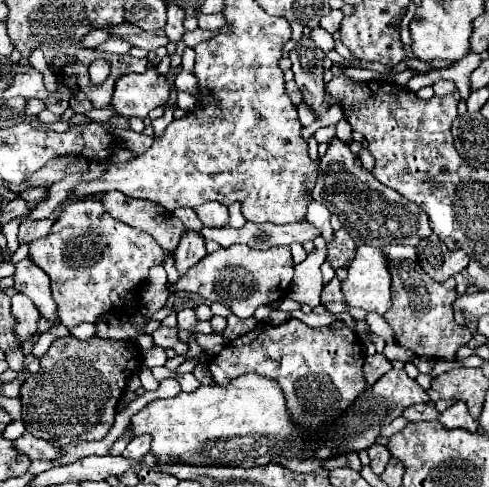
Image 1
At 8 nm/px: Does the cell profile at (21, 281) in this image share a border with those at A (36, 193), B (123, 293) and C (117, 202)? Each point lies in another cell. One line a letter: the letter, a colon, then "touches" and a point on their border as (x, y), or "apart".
A: apart
B: touches (50, 286)
C: apart

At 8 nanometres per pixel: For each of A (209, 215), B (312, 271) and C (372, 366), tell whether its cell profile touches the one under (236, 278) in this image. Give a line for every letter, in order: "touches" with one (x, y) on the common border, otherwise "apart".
A: apart
B: touches (290, 281)
C: apart

